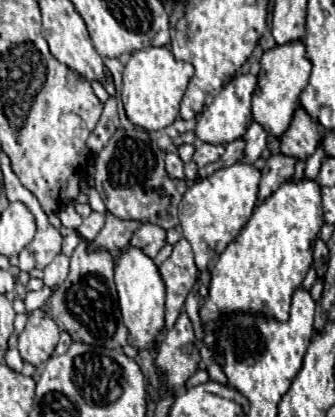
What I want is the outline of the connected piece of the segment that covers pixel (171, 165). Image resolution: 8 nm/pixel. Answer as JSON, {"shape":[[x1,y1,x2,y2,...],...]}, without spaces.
{"shape":[[167,154,167,158,165,158,165,170,167,170,167,174,171,178,179,178,179,180,185,178,185,174,183,174,183,162,181,162,181,158,177,154]]}

